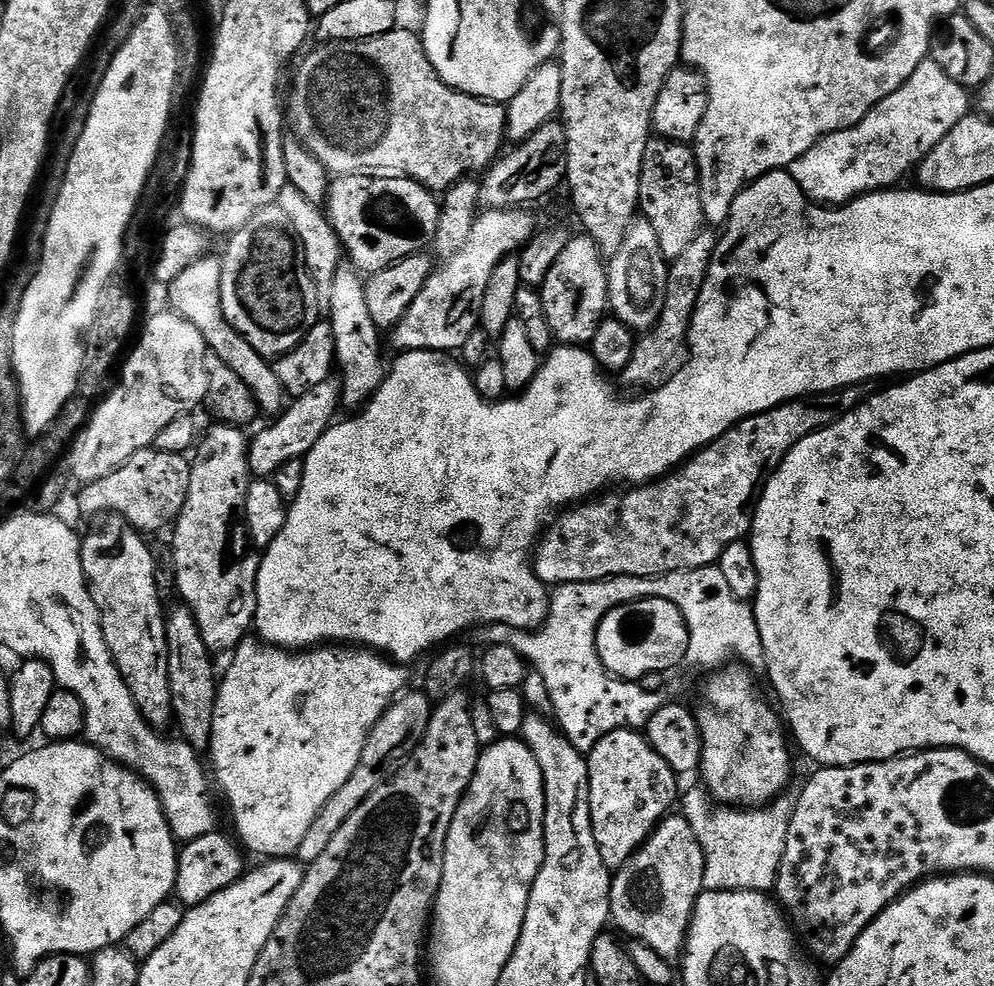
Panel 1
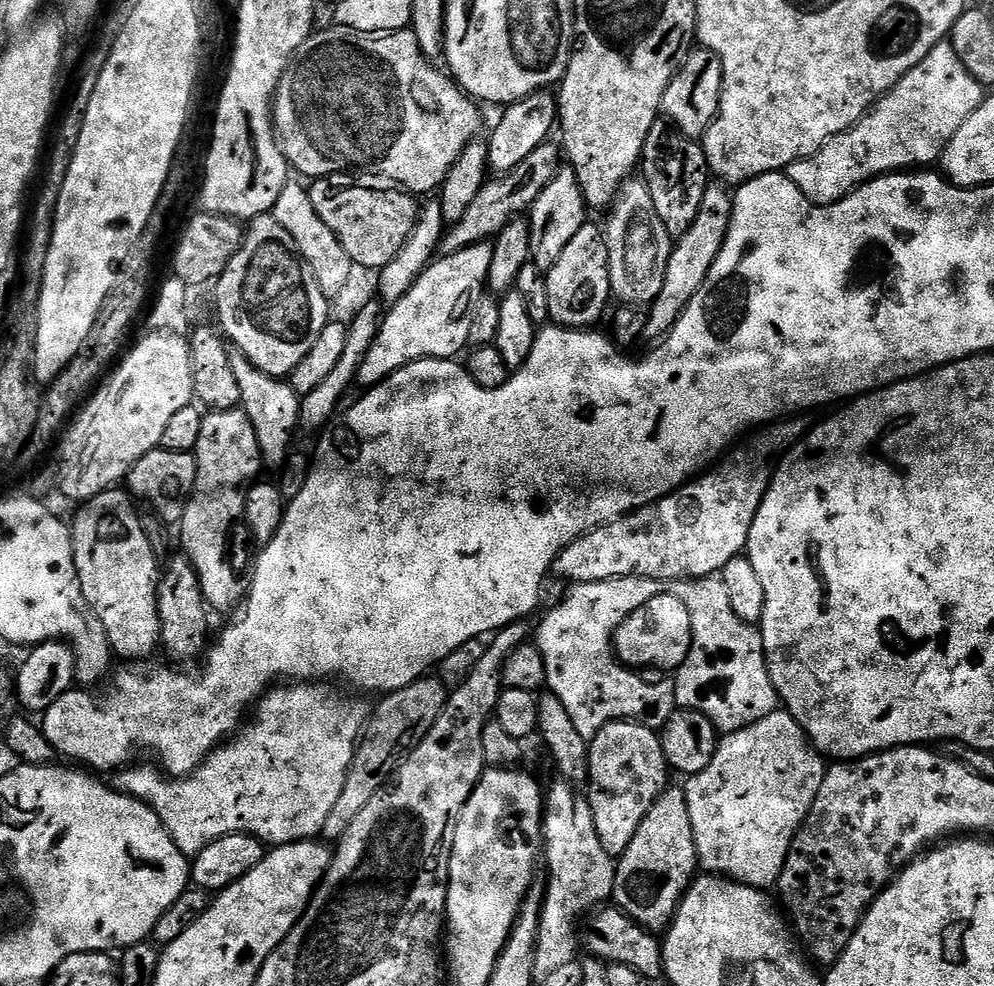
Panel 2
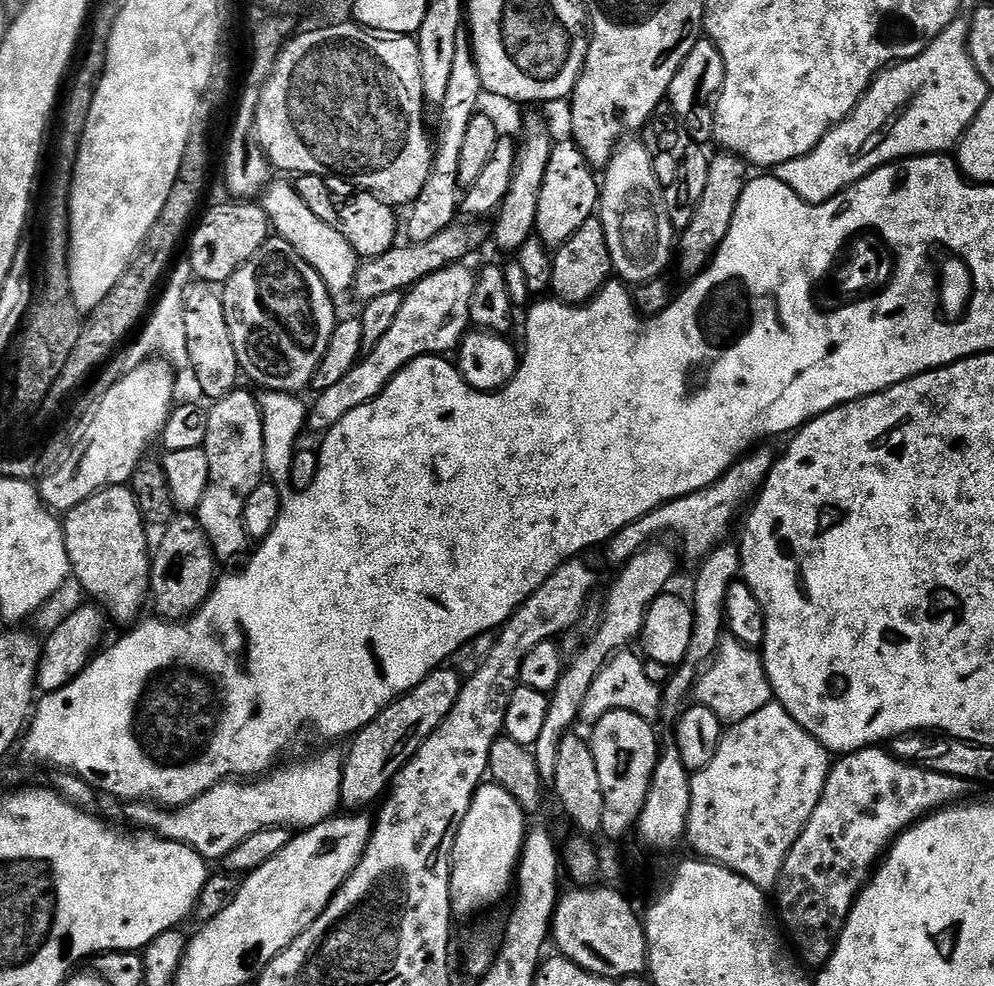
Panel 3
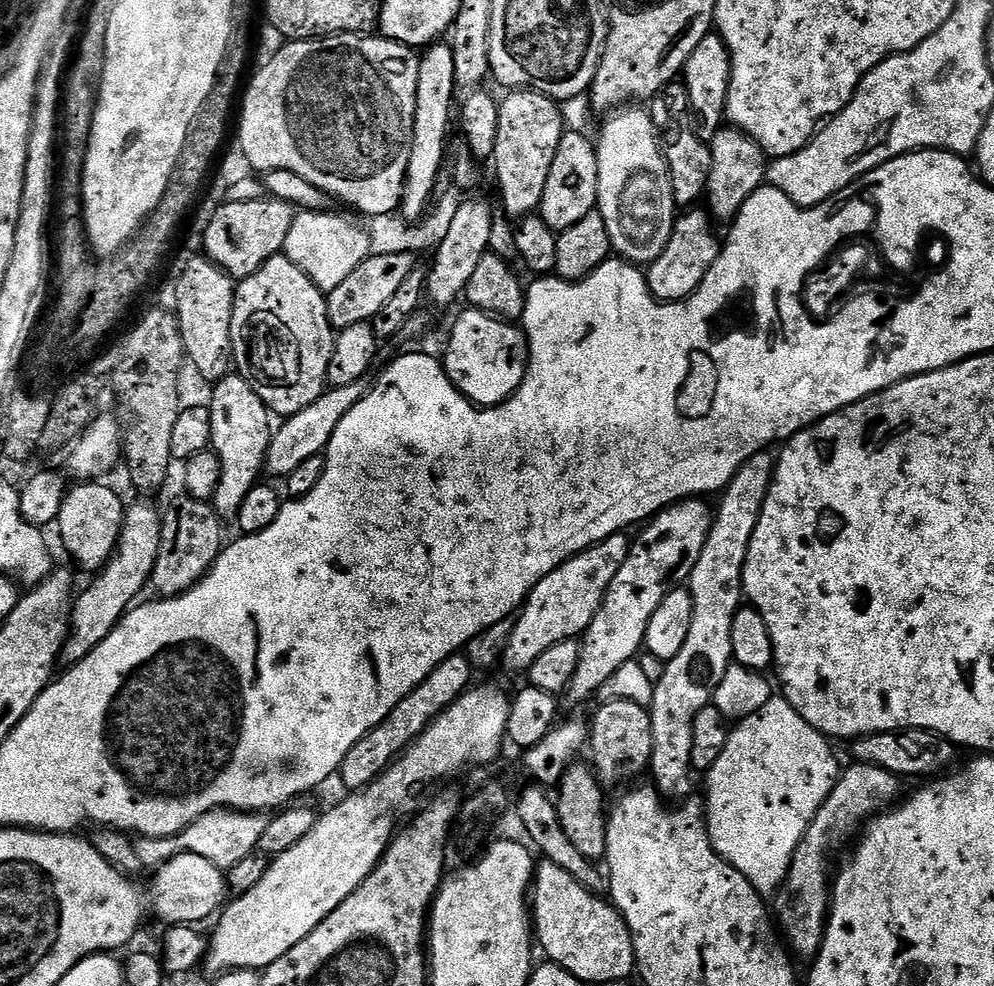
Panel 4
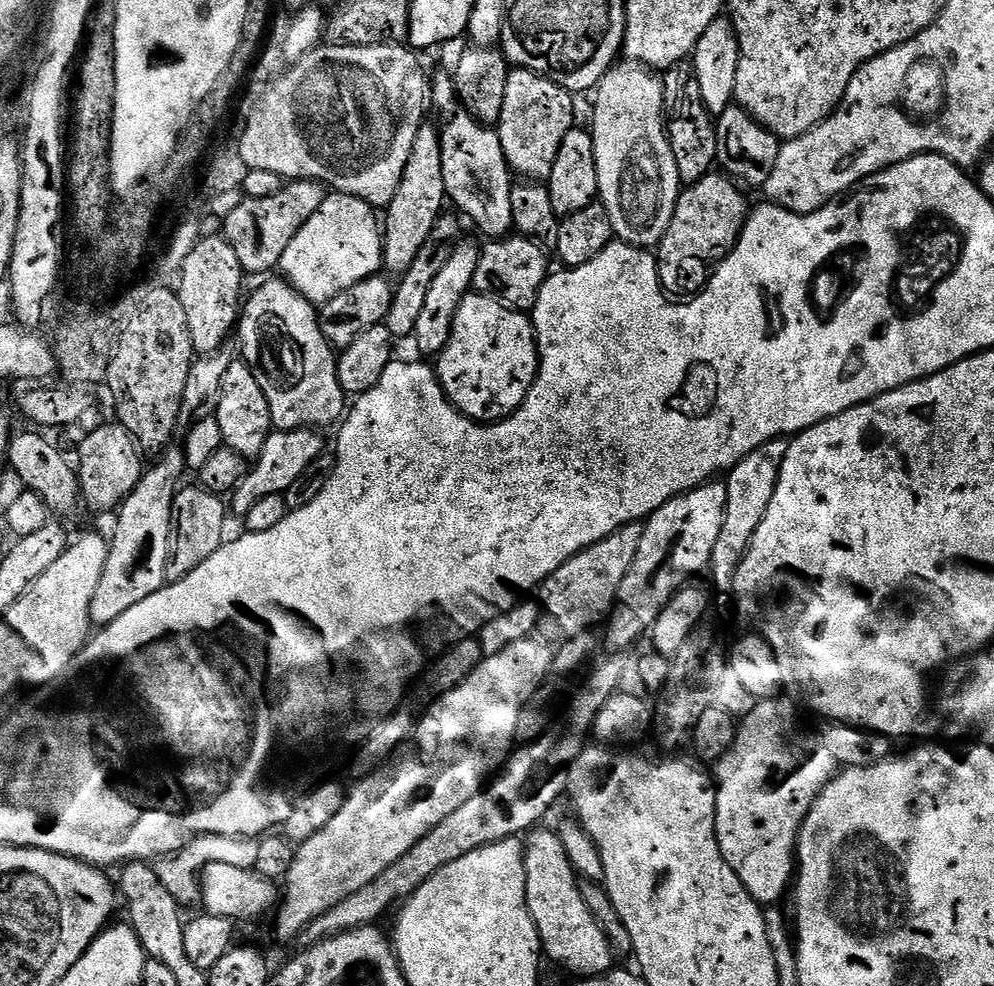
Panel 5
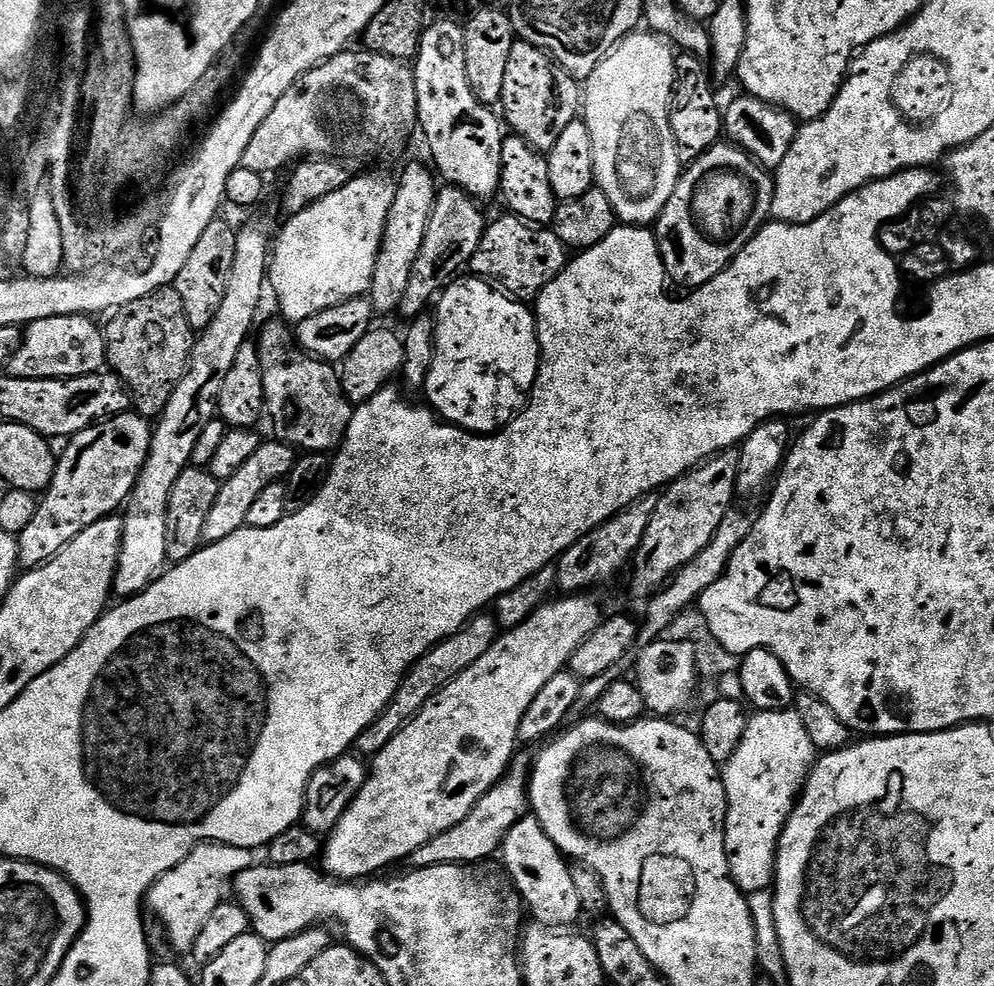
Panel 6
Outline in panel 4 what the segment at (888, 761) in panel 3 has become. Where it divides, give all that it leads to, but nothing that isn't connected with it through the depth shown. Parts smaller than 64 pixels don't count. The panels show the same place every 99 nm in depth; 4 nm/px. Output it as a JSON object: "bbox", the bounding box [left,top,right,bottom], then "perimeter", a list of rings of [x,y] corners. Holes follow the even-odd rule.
{"bbox":[774,762,901,962],"perimeter":[[[855,762],[849,763],[849,765],[849,768],[847,765],[841,771],[834,790],[826,798],[826,802],[818,810],[816,817],[810,822],[804,835],[804,841],[800,843],[790,862],[788,877],[784,879],[784,885],[774,897],[774,903],[776,903],[776,912],[774,908],[775,923],[782,936],[782,931],[784,931],[785,937],[783,936],[783,939],[790,949],[791,955],[793,957],[801,956],[805,962],[815,960],[824,941],[824,930],[828,922],[830,907],[832,855],[852,835],[854,835],[853,837],[857,835],[858,829],[865,821],[883,813],[885,809],[895,805],[901,799],[901,777],[890,774],[878,766]]]}

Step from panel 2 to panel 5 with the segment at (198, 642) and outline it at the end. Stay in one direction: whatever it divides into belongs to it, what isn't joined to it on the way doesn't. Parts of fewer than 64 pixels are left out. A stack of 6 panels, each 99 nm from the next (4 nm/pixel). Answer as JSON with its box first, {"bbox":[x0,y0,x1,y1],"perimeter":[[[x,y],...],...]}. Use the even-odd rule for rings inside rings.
{"bbox":[166,486,230,581],"perimeter":[[[199,486],[193,488],[177,487],[176,496],[172,499],[172,529],[168,539],[168,565],[166,577],[169,581],[181,580],[190,570],[194,570],[210,554],[220,549],[225,543],[224,523],[230,517],[229,509],[223,495],[208,492]]]}

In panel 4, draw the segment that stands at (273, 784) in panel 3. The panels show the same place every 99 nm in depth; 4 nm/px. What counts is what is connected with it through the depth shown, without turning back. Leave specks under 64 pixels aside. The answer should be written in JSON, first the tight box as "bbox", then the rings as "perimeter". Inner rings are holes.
{"bbox":[138,810,269,870],"perimeter":[[[217,810],[207,812],[202,818],[198,818],[186,830],[182,830],[177,836],[168,836],[165,840],[141,839],[138,844],[139,853],[149,860],[156,860],[157,865],[173,860],[183,852],[198,854],[210,862],[214,862],[221,870],[233,868],[242,858],[246,858],[260,847],[260,839],[266,830],[269,817],[258,812],[238,812],[235,810]]]}

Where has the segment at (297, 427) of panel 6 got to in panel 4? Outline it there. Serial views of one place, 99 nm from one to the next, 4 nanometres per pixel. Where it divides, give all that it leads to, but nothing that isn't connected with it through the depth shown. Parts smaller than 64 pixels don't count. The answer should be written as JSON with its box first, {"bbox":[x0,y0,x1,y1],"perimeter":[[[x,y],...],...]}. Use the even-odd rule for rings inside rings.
{"bbox":[232,256,335,416],"perimeter":[[[288,256],[267,257],[258,271],[237,283],[232,315],[234,368],[250,382],[269,413],[293,416],[323,394],[335,341],[325,293]]]}

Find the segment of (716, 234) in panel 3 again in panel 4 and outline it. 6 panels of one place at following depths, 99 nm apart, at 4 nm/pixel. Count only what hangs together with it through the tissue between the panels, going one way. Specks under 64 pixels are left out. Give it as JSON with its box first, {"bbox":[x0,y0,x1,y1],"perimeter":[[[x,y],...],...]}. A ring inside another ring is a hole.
{"bbox":[706,126,770,222],"perimeter":[[[731,126],[721,127],[720,132],[710,142],[710,147],[712,165],[706,193],[706,208],[713,221],[731,222],[736,219],[746,198],[750,198],[750,194],[754,194],[765,183],[770,160],[762,146],[754,142],[754,138]]]}

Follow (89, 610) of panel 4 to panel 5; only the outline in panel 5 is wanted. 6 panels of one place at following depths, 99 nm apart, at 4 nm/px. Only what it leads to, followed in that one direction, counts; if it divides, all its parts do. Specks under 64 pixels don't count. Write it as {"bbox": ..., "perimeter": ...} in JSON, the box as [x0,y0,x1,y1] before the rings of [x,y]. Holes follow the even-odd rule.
{"bbox":[90,446,186,626],"perimeter":[[[172,446],[159,457],[152,469],[140,477],[138,486],[118,509],[116,533],[110,536],[106,566],[98,578],[98,590],[90,602],[93,625],[103,626],[114,622],[130,606],[138,606],[142,598],[154,594],[166,583],[168,565],[168,539],[172,529],[172,499],[181,483],[180,475],[186,472],[183,451]],[[161,459],[161,460],[160,460]],[[180,480],[180,481],[179,481]]]}

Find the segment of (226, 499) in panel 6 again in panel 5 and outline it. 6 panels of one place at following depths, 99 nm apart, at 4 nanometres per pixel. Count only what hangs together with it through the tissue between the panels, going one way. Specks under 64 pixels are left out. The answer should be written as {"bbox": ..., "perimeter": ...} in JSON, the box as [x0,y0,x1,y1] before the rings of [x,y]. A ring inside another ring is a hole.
{"bbox":[230,428,326,518],"perimeter":[[[290,428],[287,430],[273,430],[266,438],[259,456],[255,457],[256,464],[247,469],[238,487],[230,493],[230,508],[237,517],[242,518],[258,502],[258,498],[266,498],[266,494],[282,494],[294,481],[298,474],[318,458],[318,454],[326,451],[326,444],[319,436],[319,431],[312,428]],[[232,499],[232,500],[231,500]],[[236,511],[236,512],[235,512]]]}

